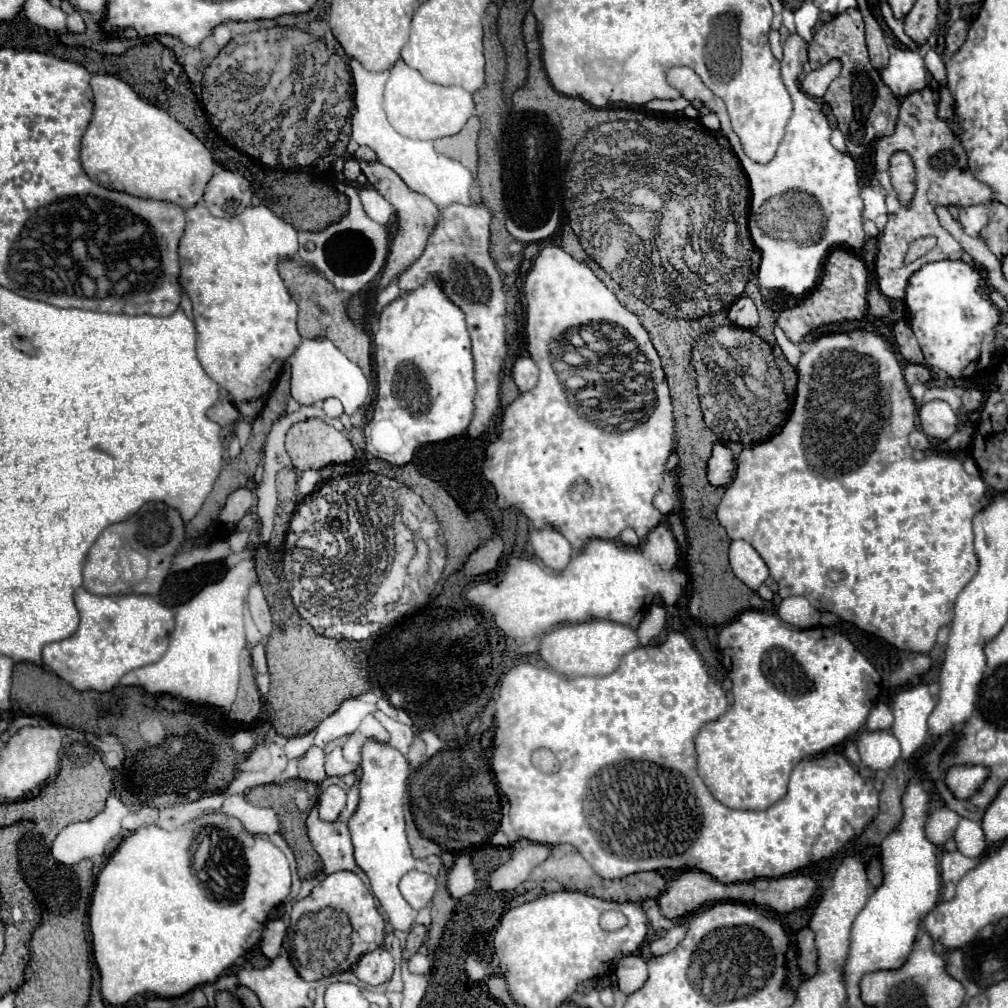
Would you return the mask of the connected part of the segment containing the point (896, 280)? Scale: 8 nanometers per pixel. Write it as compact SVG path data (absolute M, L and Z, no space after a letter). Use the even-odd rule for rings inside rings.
M924 87L924 91L914 91L912 95L906 95L902 99L902 105L900 105L900 117L898 117L898 125L896 125L896 133L890 135L890 137L882 137L878 139L876 143L876 177L878 181L882 183L882 187L886 189L886 207L888 207L888 223L884 227L884 231L878 235L878 255L876 255L876 275L878 275L878 287L882 291L882 295L886 295L888 299L904 299L904 289L908 285L908 279L914 271L918 271L922 265L926 263L932 263L932 261L952 261L952 259L960 259L962 257L962 247L960 243L950 235L946 233L946 229L938 223L938 217L934 213L934 209L938 205L944 205L944 207L950 207L950 205L956 205L956 207L970 207L970 205L982 205L982 203L990 203L992 201L992 189L986 185L986 183L980 183L974 175L972 175L972 169L968 167L968 157L966 157L966 151L964 147L960 145L960 141L956 139L956 135L952 133L952 129L948 127L948 123L944 119L938 117L938 107L936 107L936 101L934 101L934 93L930 87ZM894 151L906 151L912 155L914 159L914 165L916 165L916 173L918 173L918 179L916 179L916 195L909 205L900 207L898 199L896 199L896 193L892 189L892 183L890 183L890 175L888 175L888 161L890 161L890 155ZM928 235L934 235L938 239L936 247L932 251L928 251L924 257L920 257L918 261L910 263L910 265L904 265L904 255L908 251L908 245L918 239L918 237L928 237Z

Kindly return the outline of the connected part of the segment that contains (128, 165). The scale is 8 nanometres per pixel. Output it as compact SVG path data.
M112 75L90 79L94 115L82 137L82 167L86 175L114 191L142 199L160 199L184 209L194 207L214 173L212 153L166 111L140 99L128 83Z

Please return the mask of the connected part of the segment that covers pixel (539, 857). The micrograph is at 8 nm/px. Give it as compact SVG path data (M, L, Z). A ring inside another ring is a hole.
M526 843L512 851L512 857L490 875L490 887L494 891L512 891L522 885L532 869L550 855L548 845Z

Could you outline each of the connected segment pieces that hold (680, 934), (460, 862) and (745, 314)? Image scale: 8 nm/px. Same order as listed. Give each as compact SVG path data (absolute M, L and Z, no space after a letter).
M676 925L670 931L666 931L662 937L658 937L654 943L650 943L652 955L666 955L670 953L686 935L686 927L684 925Z
M458 855L454 867L448 873L448 891L454 899L472 893L476 887L476 873L470 855Z
M742 295L740 299L736 299L734 305L730 305L728 309L728 319L742 329L754 329L758 325L758 313L756 313L756 305L752 303L750 297Z

